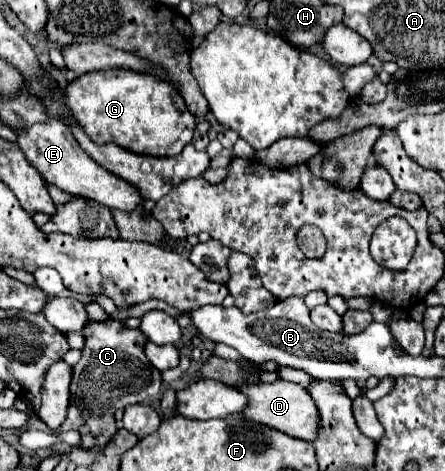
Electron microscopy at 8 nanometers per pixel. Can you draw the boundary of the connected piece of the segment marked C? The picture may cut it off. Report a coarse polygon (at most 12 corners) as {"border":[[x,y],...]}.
{"border":[[88,322],[62,430],[106,446],[114,412],[160,394],[146,336]]}

